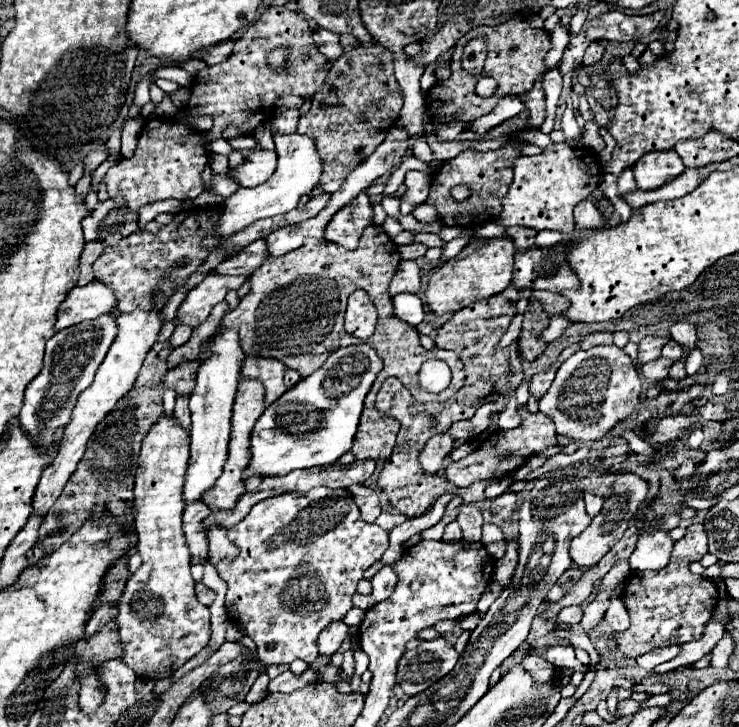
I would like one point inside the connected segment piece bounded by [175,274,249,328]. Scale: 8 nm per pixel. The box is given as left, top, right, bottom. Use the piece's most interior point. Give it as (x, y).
(194, 310)

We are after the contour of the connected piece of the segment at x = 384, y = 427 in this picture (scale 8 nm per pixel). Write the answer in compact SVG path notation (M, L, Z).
M367 402L367 406L363 408L363 416L361 416L361 422L359 422L359 428L357 428L351 452L359 460L367 460L369 458L369 460L375 460L375 462L385 462L391 456L391 452L393 452L397 432L399 432L399 422L395 418L377 414L373 410L373 406L369 406L369 402Z

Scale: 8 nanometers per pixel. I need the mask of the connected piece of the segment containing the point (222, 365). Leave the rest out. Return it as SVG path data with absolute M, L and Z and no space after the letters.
M221 330L209 342L203 344L209 350L209 356L203 360L201 368L197 370L197 384L189 396L189 410L191 410L191 458L185 472L185 486L183 486L183 500L197 502L201 500L203 492L209 490L217 476L223 472L223 464L227 462L227 444L231 432L231 410L233 400L241 376L241 360L243 352L239 346L237 330Z

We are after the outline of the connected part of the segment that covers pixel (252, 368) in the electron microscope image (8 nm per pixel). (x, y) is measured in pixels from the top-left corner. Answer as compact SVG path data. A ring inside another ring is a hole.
M247 358L243 364L243 376L255 378L265 386L265 406L271 406L287 390L283 384L283 374L285 366L273 358Z

